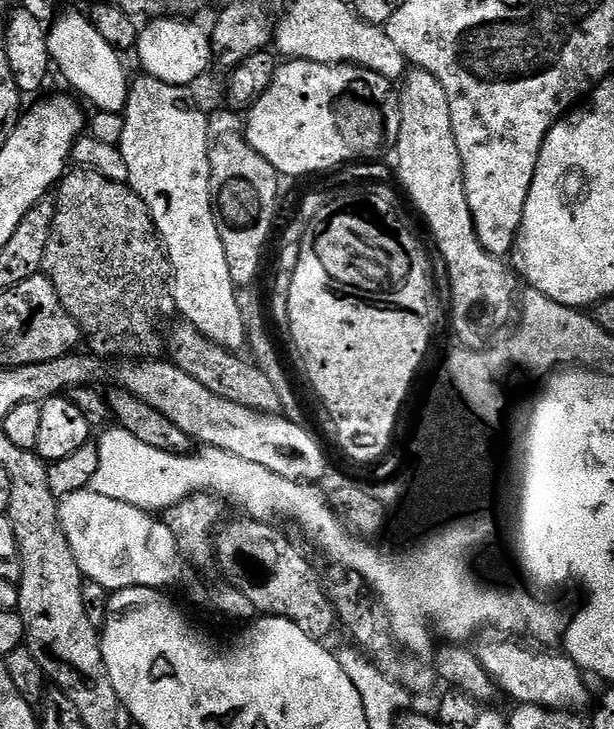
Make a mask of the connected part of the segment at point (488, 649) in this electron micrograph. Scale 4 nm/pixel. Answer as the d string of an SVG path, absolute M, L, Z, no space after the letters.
M512 638L496 639L500 640L492 640L478 648L478 655L482 666L491 674L492 681L503 695L505 692L517 705L584 710L582 708L588 704L588 684L584 681L585 673L572 661L571 655L556 653L556 650L537 650Z

